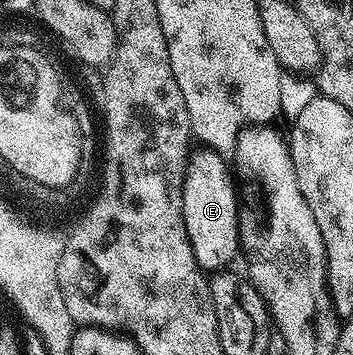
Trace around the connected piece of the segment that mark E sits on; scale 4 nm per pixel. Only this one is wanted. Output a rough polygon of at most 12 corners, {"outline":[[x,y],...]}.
{"outline":[[221,153],[186,163],[184,228],[198,269],[240,254],[238,194]]}

